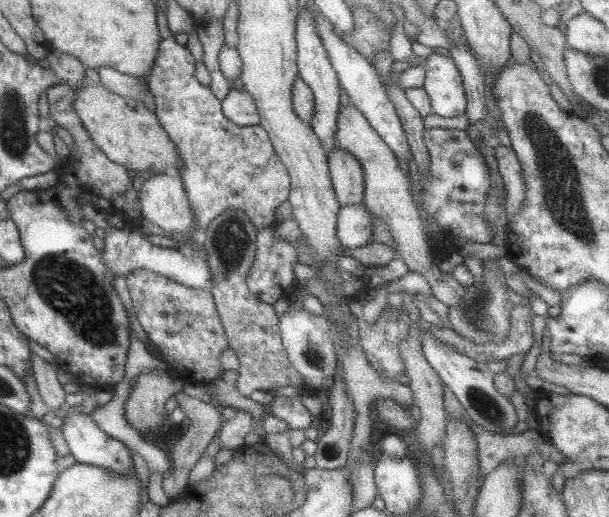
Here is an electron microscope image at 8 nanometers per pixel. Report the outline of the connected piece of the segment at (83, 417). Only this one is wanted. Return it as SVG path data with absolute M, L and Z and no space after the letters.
M73 411L64 418L64 423L60 429L70 448L70 453L76 458L76 462L102 466L122 475L128 475L135 471L130 448L120 440L103 432L93 420L92 413Z

